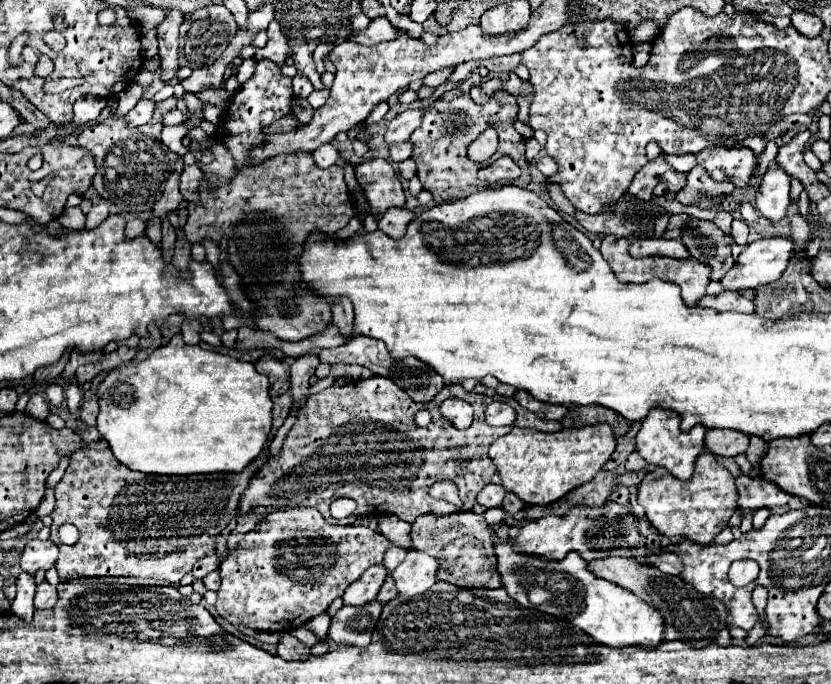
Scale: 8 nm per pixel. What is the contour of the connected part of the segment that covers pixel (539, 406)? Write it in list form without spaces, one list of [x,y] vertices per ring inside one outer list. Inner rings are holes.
[[[517,391],[515,393],[515,399],[529,411],[533,411],[537,417],[541,419],[553,419],[553,421],[559,421],[563,419],[563,415],[567,413],[567,407],[561,407],[561,405],[545,405],[533,397],[529,397],[525,391]]]

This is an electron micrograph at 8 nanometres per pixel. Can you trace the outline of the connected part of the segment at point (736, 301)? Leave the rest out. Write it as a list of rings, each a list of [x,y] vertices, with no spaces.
[[[723,291],[717,297],[705,295],[697,305],[699,307],[711,307],[711,309],[717,309],[717,311],[737,311],[737,313],[753,313],[755,311],[753,301],[745,299],[737,291]]]

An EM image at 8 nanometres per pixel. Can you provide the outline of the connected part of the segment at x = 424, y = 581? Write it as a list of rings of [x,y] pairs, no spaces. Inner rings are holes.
[[[409,551],[405,561],[391,575],[401,595],[415,597],[433,587],[437,581],[437,571],[439,561],[435,557],[421,551]]]

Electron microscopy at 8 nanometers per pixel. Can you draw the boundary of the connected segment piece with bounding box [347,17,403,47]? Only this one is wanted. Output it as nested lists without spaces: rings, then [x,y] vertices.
[[[381,17],[381,19],[373,19],[369,23],[367,29],[363,31],[351,31],[351,35],[347,37],[347,41],[357,41],[359,45],[377,45],[381,41],[391,41],[391,39],[397,39],[399,35],[403,35],[403,31],[397,31],[387,17]]]

